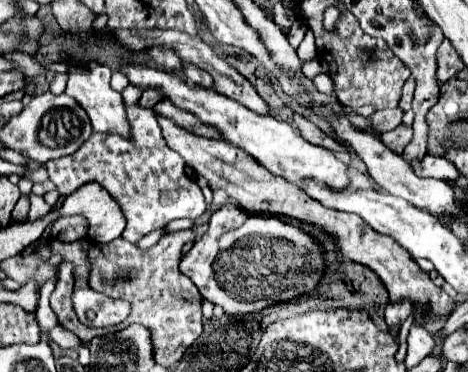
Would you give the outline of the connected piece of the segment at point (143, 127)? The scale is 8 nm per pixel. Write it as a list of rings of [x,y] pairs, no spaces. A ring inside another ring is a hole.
[[[128,85],[122,91],[134,135],[132,141],[122,141],[122,137],[116,135],[92,133],[90,139],[76,153],[46,163],[50,181],[56,185],[61,195],[68,196],[90,181],[100,183],[120,205],[128,221],[122,237],[132,243],[138,243],[146,233],[164,227],[178,217],[198,219],[206,211],[204,195],[198,183],[188,177],[184,159],[164,145],[156,115],[152,113],[152,109],[144,109],[138,105],[140,95],[142,89],[136,85]]]

